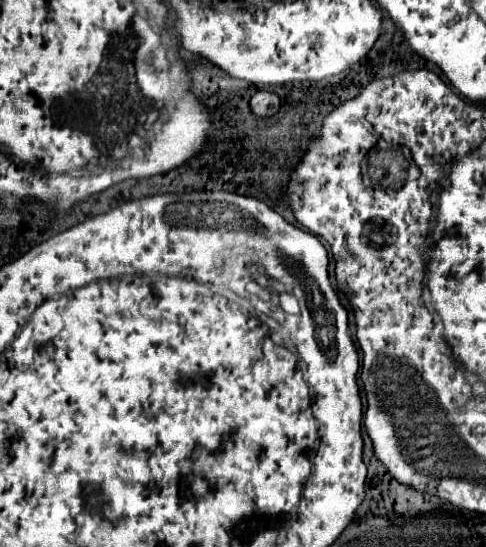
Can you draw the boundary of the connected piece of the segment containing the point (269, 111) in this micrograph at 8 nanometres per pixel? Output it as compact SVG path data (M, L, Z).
M258 91L252 99L250 99L250 109L256 117L268 119L274 113L278 113L280 109L280 97L276 93L268 93L268 91Z

